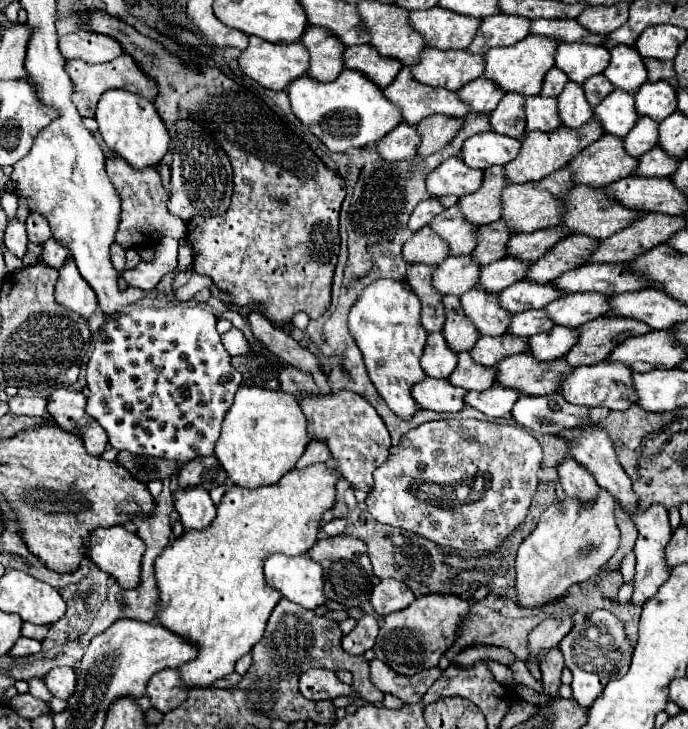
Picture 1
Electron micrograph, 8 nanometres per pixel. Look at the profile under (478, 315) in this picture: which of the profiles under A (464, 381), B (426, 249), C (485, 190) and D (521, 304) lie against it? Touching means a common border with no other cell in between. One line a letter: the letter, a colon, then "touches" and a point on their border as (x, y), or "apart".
A: apart
B: apart
C: apart
D: touches (502, 307)

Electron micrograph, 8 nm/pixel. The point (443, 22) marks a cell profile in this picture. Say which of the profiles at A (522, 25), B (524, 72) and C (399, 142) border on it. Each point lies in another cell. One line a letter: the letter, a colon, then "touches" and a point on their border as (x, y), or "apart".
A: touches (474, 35)
B: apart
C: apart

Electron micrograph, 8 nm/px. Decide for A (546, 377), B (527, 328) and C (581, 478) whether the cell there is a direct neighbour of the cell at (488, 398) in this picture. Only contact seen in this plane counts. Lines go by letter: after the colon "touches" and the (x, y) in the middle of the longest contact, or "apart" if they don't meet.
A: touches (508, 387)
B: apart
C: apart

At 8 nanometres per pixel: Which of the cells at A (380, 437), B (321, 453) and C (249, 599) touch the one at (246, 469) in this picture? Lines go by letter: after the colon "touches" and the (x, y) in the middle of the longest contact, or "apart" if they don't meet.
A: touches (305, 417)
B: touches (301, 455)
C: touches (262, 485)

